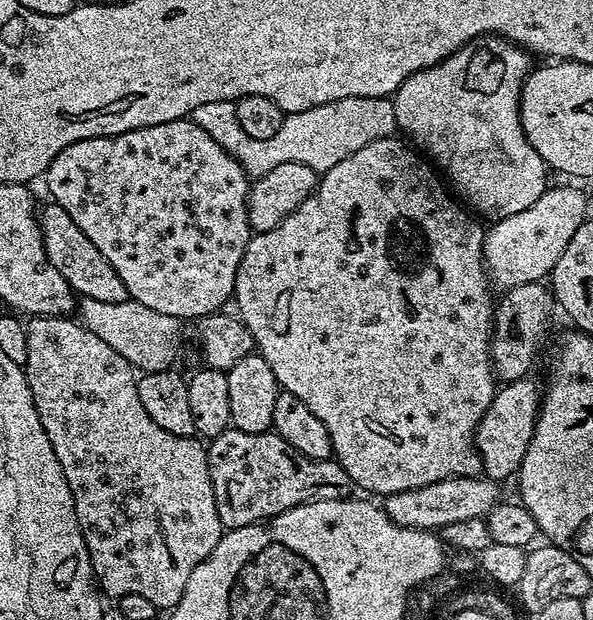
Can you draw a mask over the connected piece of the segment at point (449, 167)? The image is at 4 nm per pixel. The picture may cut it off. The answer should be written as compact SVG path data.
M481 35L470 39L435 67L413 73L393 96L396 128L404 131L402 134L438 168L450 190L487 221L513 217L513 213L529 209L549 186L549 168L537 149L529 145L519 116L519 94L532 70L531 59L532 56L516 43L497 35Z

